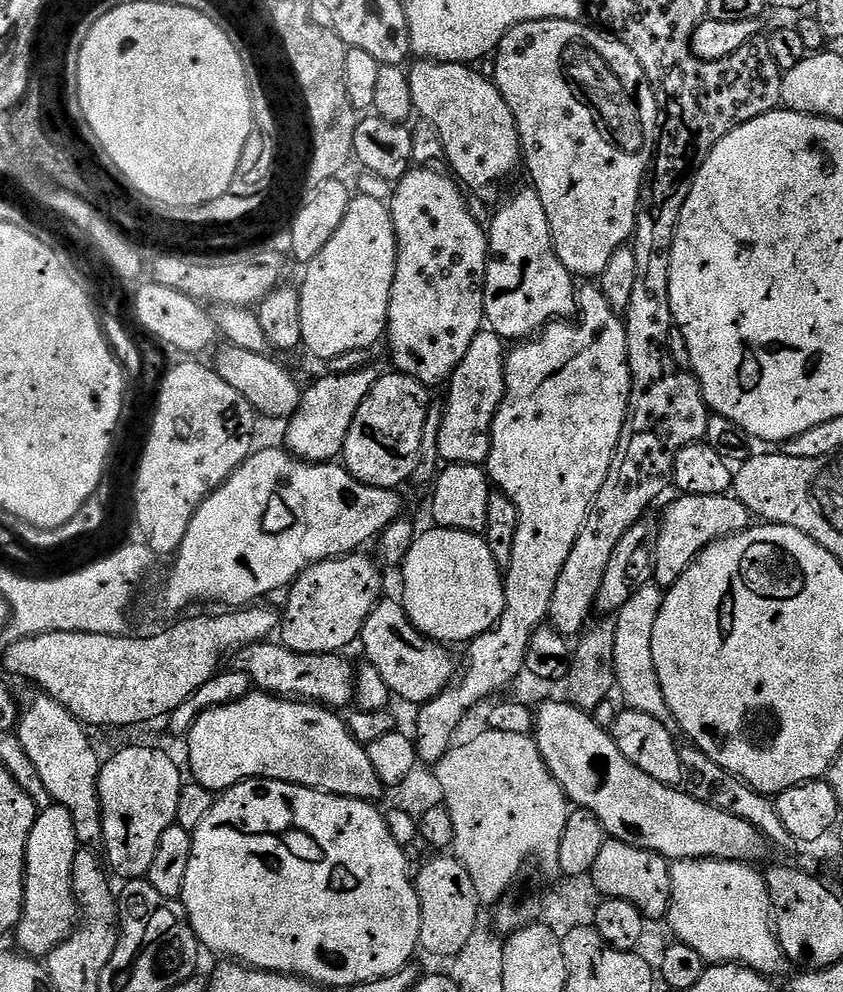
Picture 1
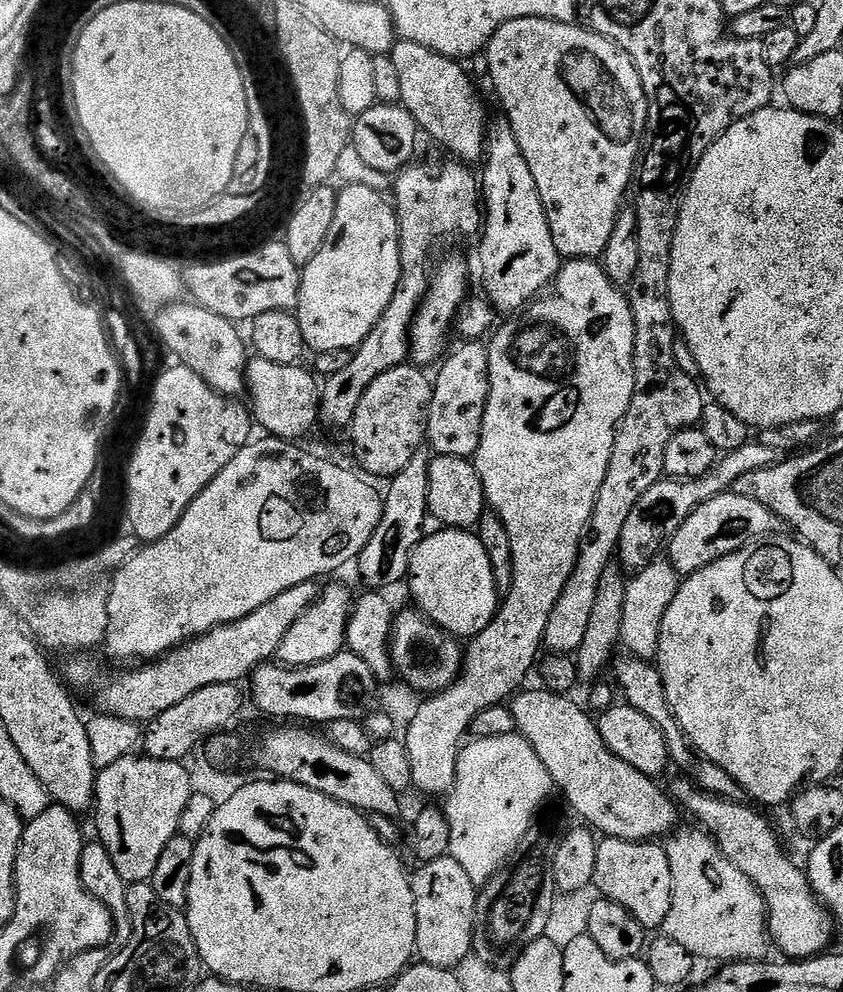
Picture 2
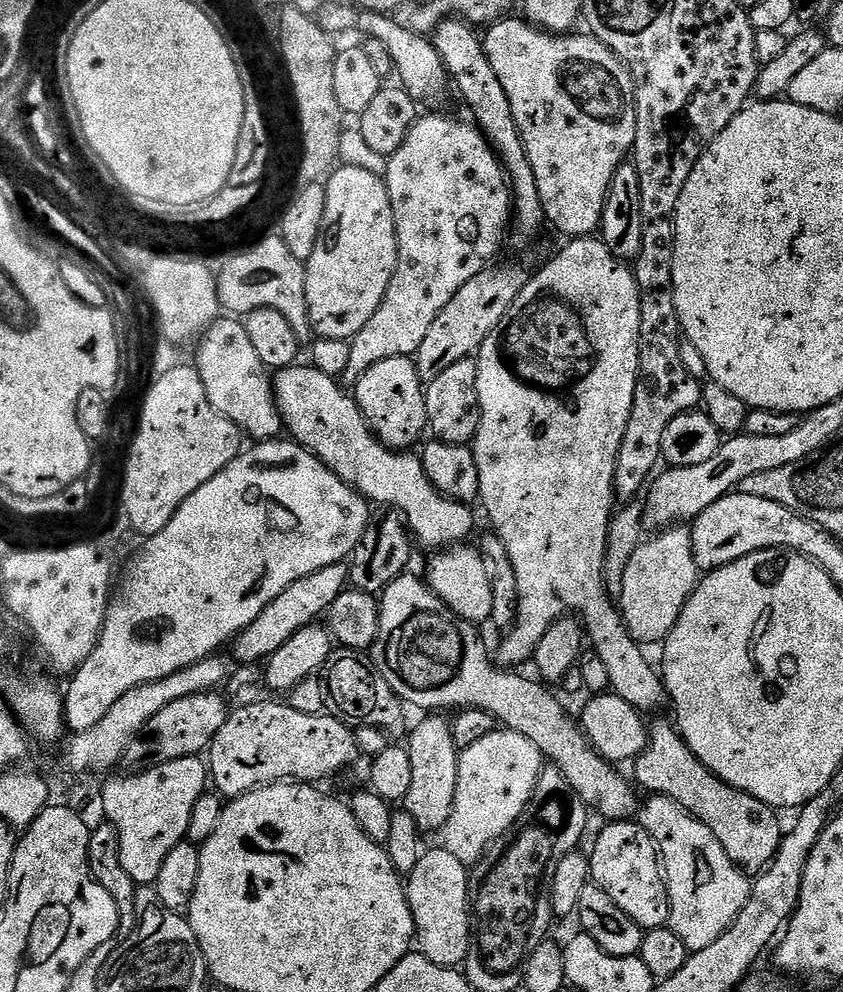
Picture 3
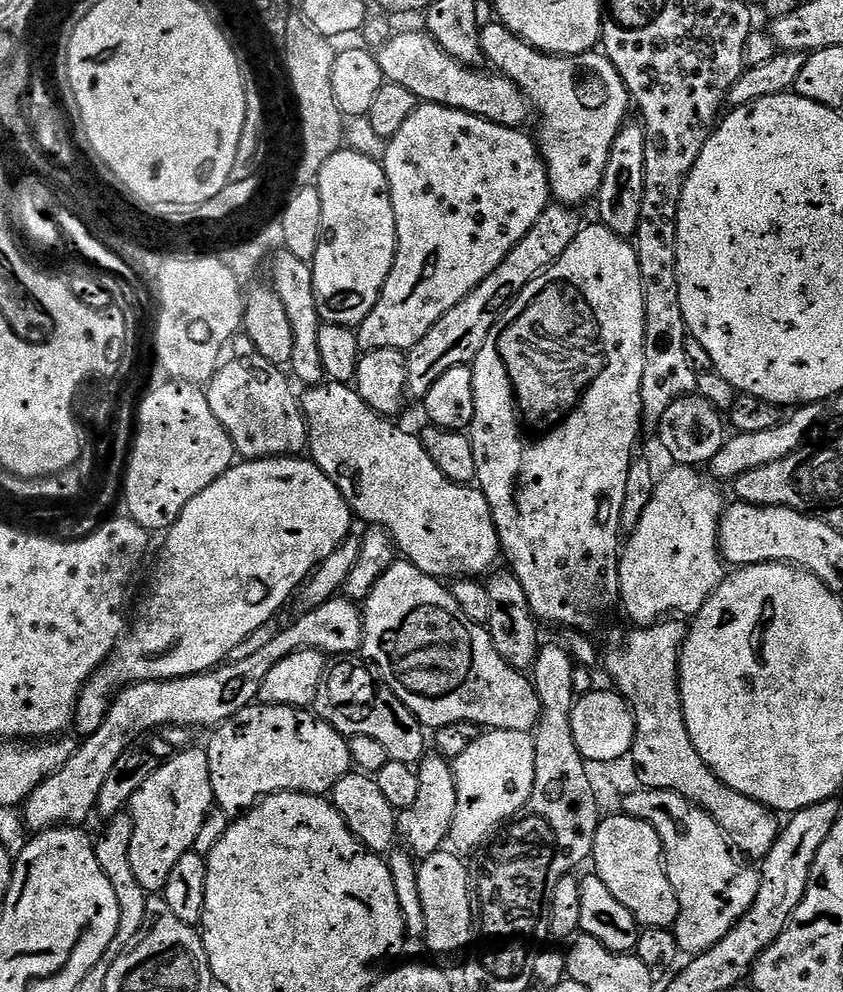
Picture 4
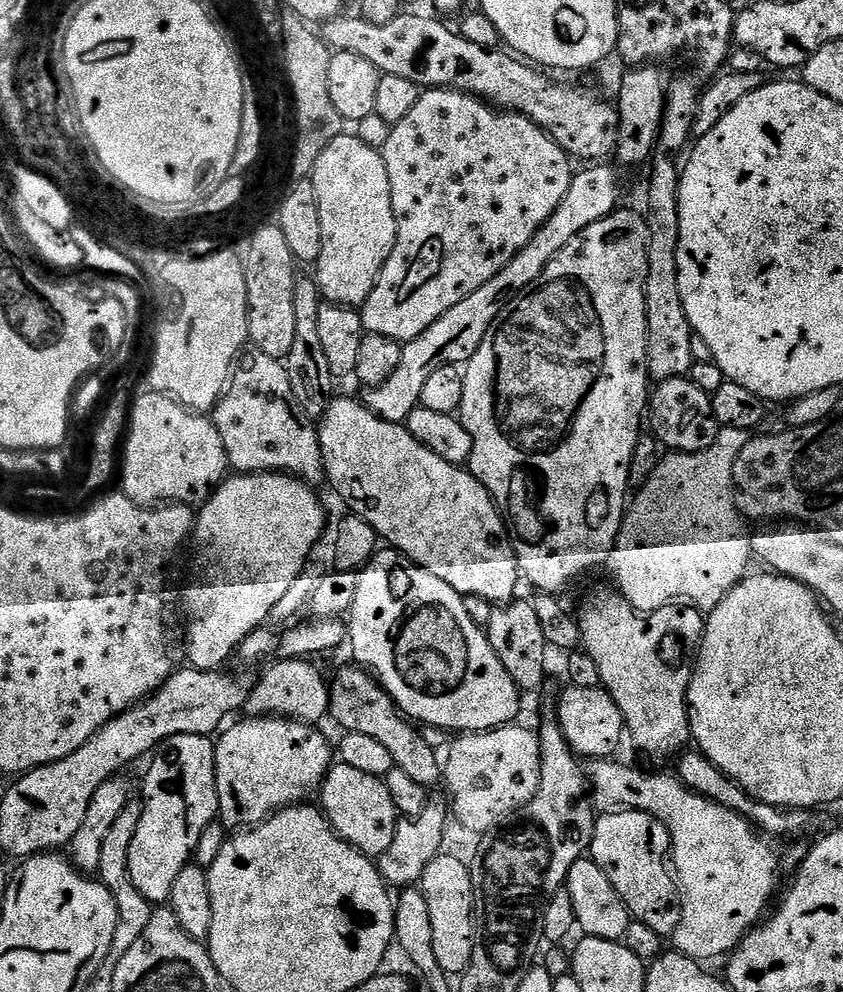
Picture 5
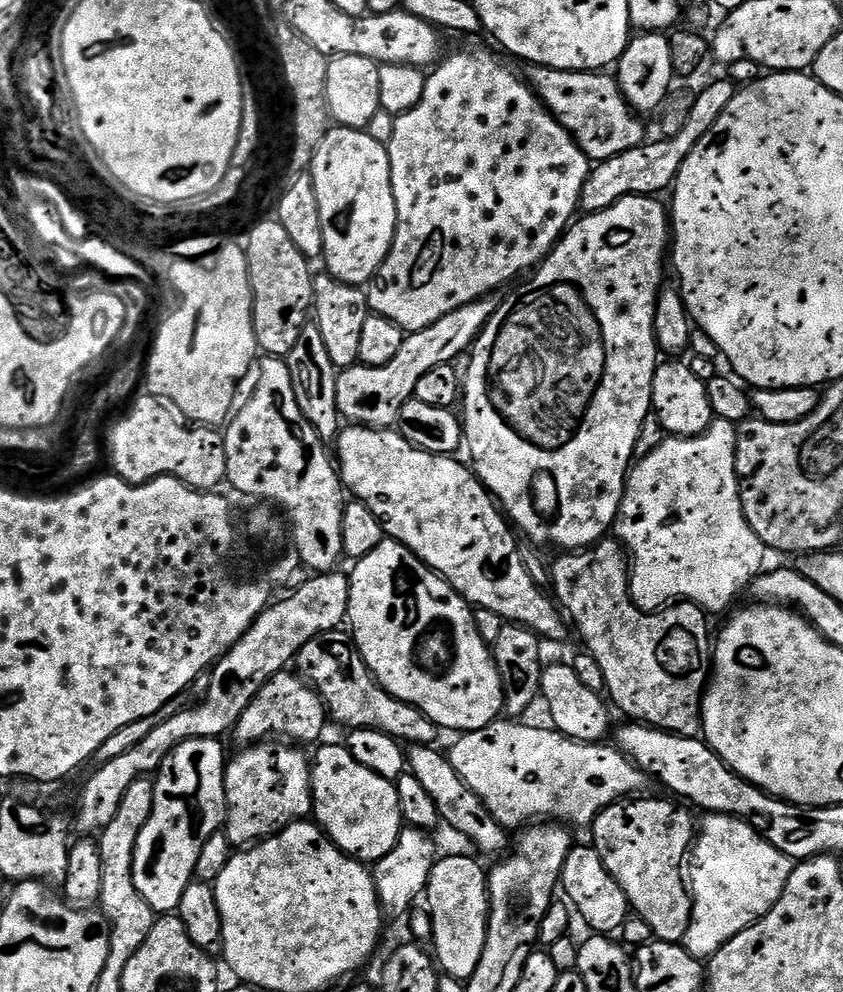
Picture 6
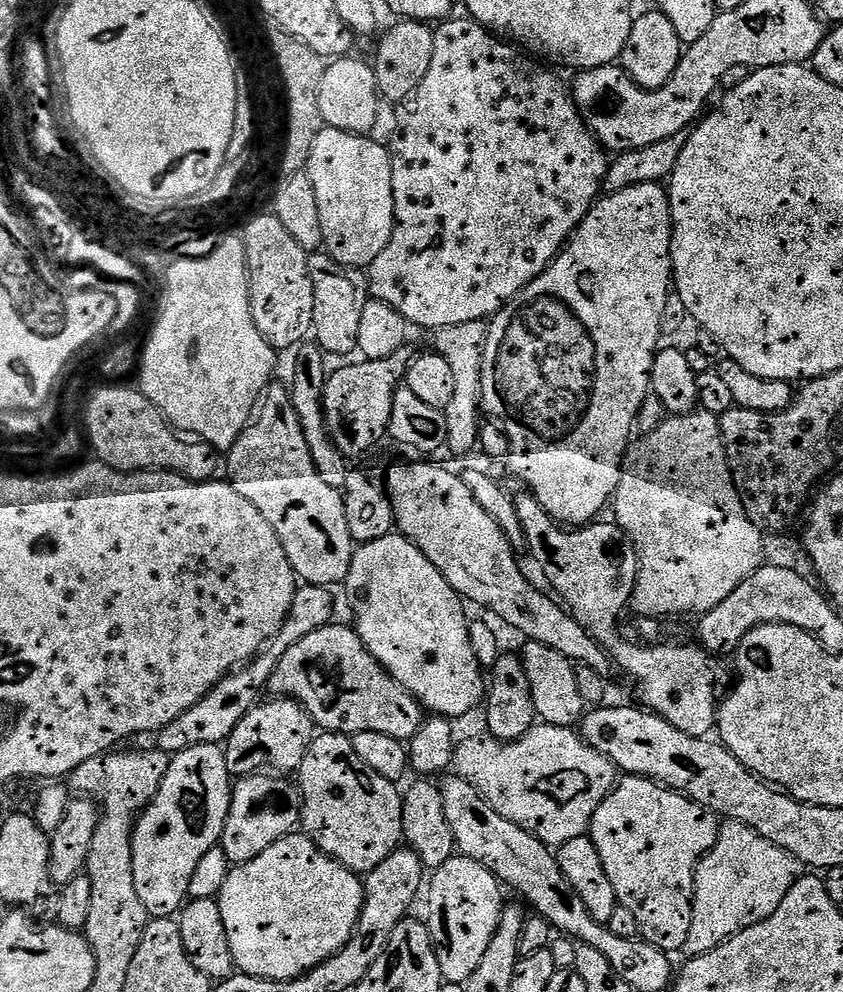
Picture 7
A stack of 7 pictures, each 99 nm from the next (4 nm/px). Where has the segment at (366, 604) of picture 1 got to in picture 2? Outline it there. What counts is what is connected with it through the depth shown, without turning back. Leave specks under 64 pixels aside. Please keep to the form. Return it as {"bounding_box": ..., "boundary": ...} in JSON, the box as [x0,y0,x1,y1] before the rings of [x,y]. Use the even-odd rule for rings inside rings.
{"bounding_box":[275,584,354,668],"boundary":[[[340,584],[325,587],[315,602],[304,611],[302,618],[298,618],[294,626],[290,626],[286,638],[282,638],[282,646],[278,646],[275,659],[290,668],[297,668],[329,660],[339,652],[345,651],[348,643],[348,619],[352,613],[353,603],[354,592],[350,589],[343,588]]]}

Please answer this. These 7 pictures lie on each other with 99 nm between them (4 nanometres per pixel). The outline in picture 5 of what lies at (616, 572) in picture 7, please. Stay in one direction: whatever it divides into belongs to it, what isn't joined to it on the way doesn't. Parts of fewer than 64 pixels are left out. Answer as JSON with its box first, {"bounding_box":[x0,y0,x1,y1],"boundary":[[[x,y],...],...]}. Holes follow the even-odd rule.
{"bounding_box":[578,588,705,757],"boundary":[[[604,588],[601,592],[596,592],[589,598],[588,605],[581,612],[578,612],[578,619],[580,622],[580,642],[583,651],[588,652],[590,658],[594,658],[594,663],[598,665],[600,687],[608,691],[610,698],[614,698],[614,702],[618,702],[618,710],[622,710],[624,726],[630,733],[630,740],[633,740],[648,756],[679,757],[685,751],[686,745],[684,743],[689,743],[692,740],[692,727],[688,717],[688,687],[696,669],[696,657],[700,654],[700,643],[704,640],[705,613],[698,608],[690,608],[686,604],[671,604],[665,608],[659,608],[656,612],[645,614],[636,611],[634,606],[630,606],[630,602],[626,602],[626,598],[620,595],[619,591],[612,589],[611,592],[610,589]]]}

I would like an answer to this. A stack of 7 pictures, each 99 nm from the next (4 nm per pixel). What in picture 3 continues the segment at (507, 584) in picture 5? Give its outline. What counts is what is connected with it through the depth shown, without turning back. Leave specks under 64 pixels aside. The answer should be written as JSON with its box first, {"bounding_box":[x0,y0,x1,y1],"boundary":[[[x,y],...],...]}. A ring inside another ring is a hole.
{"bounding_box":[274,366,476,550],"boundary":[[[311,366],[300,367],[279,369],[274,376],[274,403],[287,435],[307,452],[313,452],[365,500],[373,505],[384,504],[380,506],[402,514],[409,533],[419,547],[421,544],[431,550],[443,550],[463,545],[476,524],[468,509],[471,507],[443,496],[432,485],[430,478],[426,478],[419,455],[386,447],[372,433],[355,399],[343,392],[345,389],[338,383],[337,377],[322,374],[322,370]]]}

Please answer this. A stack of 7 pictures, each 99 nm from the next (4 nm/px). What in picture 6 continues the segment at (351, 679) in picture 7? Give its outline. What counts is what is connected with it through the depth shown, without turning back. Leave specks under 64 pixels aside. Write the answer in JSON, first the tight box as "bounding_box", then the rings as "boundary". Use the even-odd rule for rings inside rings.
{"bounding_box":[294,631,438,746],"boundary":[[[347,631],[327,632],[300,648],[294,661],[299,675],[307,680],[324,699],[324,706],[333,721],[345,724],[345,729],[377,728],[408,746],[435,745],[438,729],[422,710],[394,698],[372,676],[355,643],[349,642]]]}

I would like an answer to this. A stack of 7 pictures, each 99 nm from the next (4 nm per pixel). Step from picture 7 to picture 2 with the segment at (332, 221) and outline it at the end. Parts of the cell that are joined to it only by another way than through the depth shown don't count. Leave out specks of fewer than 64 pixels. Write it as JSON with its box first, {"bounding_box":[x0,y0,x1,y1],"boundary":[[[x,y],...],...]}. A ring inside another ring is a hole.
{"bounding_box":[294,184,401,354],"boundary":[[[352,184],[349,188],[344,189],[341,187],[338,192],[338,210],[334,214],[334,223],[330,225],[330,234],[326,238],[322,250],[318,250],[318,254],[314,254],[314,258],[310,258],[310,262],[303,265],[300,273],[300,302],[296,305],[294,314],[302,326],[302,338],[305,345],[311,351],[313,348],[313,353],[316,354],[329,352],[330,350],[356,349],[366,338],[366,334],[370,334],[370,330],[374,330],[374,326],[378,322],[378,318],[382,318],[386,306],[390,306],[390,298],[394,298],[394,290],[398,290],[401,271],[400,224],[396,221],[396,210],[393,201],[389,197],[387,200],[378,189],[371,188],[368,184]]]}

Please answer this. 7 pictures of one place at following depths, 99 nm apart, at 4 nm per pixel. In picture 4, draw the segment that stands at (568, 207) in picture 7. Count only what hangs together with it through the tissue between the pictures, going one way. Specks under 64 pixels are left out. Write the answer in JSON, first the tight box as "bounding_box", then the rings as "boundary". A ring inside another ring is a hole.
{"bounding_box":[355,103,548,352],"boundary":[[[421,103],[406,118],[398,134],[387,141],[382,163],[394,206],[396,257],[378,302],[374,302],[374,310],[355,329],[364,352],[379,348],[407,350],[422,342],[447,312],[498,270],[502,258],[526,238],[530,226],[547,210],[548,167],[544,165],[539,143],[526,133],[450,106]]]}

